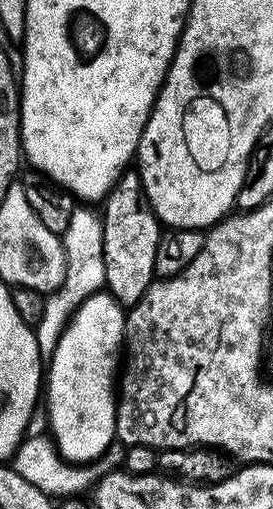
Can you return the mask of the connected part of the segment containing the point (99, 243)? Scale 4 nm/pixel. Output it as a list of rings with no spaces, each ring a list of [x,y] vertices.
[[[76,207],[69,227],[61,234],[65,251],[65,279],[61,287],[46,294],[41,311],[41,319],[35,324],[35,338],[39,355],[50,359],[61,335],[67,330],[71,316],[79,310],[81,303],[105,286],[105,255],[103,254],[103,219],[91,207]]]

